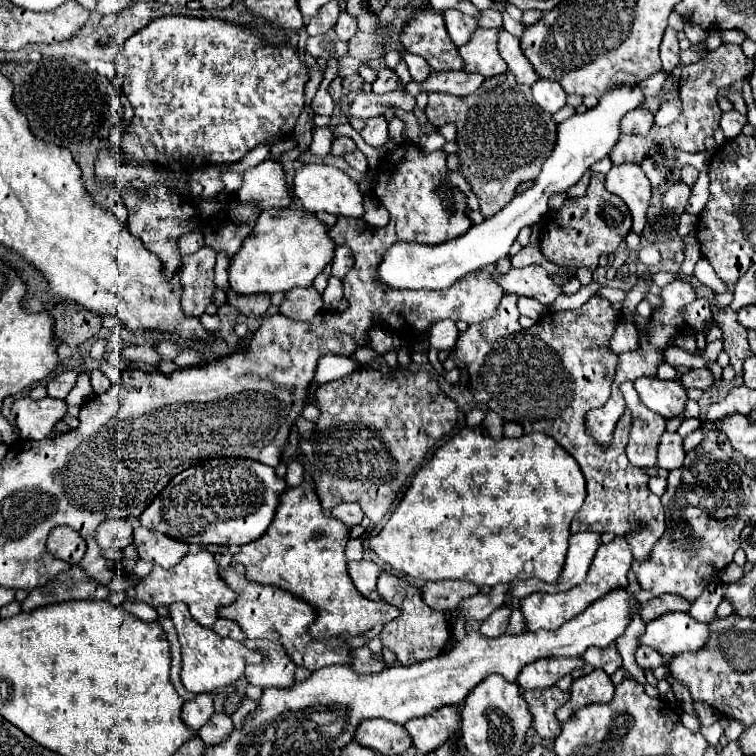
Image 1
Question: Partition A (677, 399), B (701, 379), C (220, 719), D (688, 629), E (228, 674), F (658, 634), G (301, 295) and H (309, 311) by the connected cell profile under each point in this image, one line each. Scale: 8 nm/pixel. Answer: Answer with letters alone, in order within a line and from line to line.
A
B
C
D F
E
G H

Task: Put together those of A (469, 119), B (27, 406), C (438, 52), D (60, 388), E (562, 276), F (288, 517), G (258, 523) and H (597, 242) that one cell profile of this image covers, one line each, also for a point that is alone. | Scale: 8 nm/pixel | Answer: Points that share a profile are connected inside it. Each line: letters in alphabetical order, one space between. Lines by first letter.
A
B
C
D
E H
F
G

